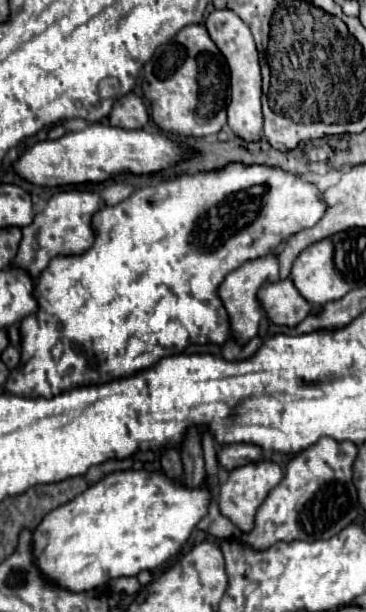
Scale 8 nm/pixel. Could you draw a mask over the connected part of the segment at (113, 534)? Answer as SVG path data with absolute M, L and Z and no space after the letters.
M127 470L107 474L101 482L89 486L71 502L51 510L41 520L41 524L33 530L33 564L49 584L69 592L93 590L111 578L137 576L141 570L153 570L179 552L191 530L207 514L209 500L211 492L207 486L201 490L187 490L185 486L177 486L161 472Z

